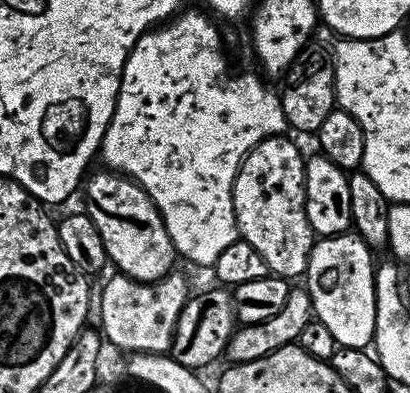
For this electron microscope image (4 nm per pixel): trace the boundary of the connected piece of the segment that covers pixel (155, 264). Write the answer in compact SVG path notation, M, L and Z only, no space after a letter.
M113 170L104 171L84 181L83 193L89 199L88 214L95 222L95 230L99 230L99 238L103 238L110 261L117 263L118 273L133 280L162 280L174 271L175 253L160 210L136 180Z

